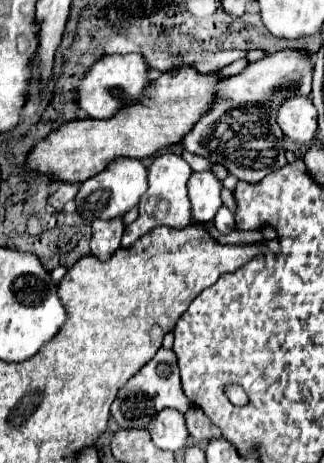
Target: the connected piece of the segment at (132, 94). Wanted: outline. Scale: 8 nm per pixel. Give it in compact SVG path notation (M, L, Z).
M142 54L102 56L90 66L90 70L84 74L80 84L76 86L78 106L90 118L110 118L118 112L118 108L122 108L128 102L138 100L144 94L144 88L148 86L146 74L148 74L148 64Z

